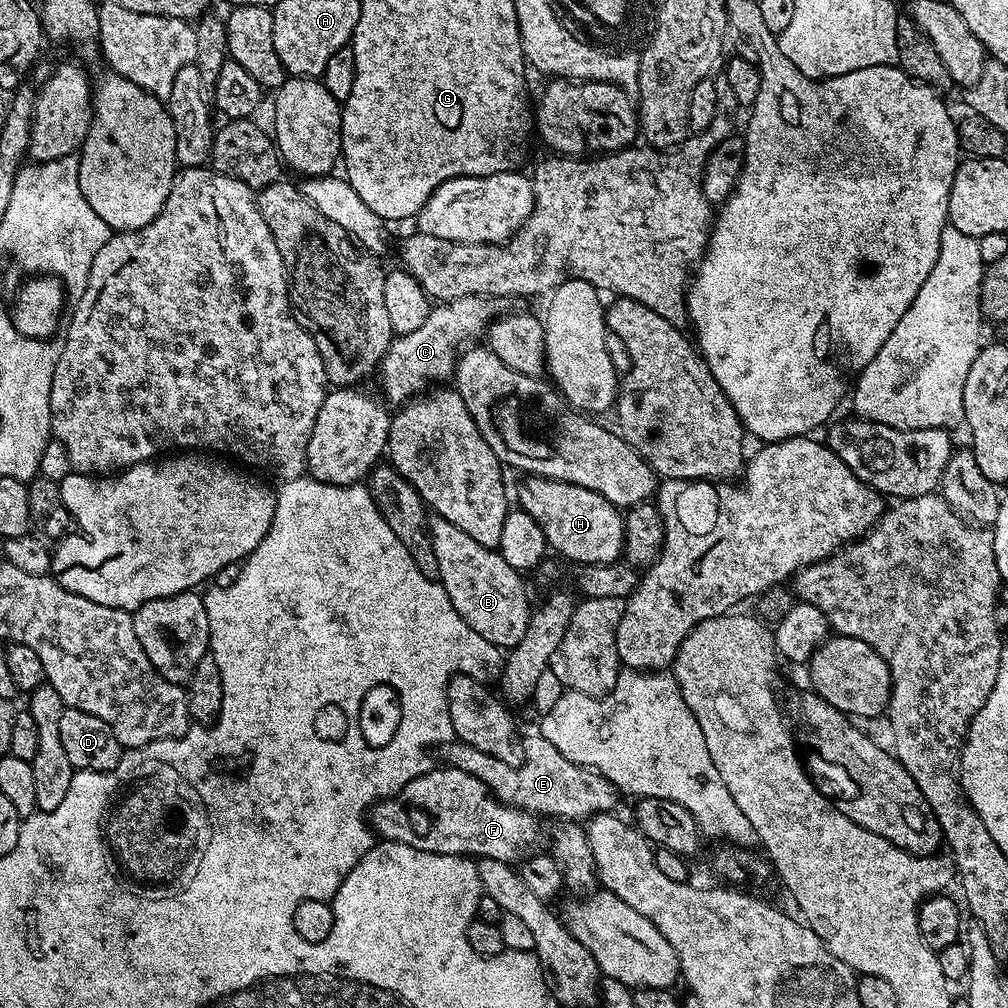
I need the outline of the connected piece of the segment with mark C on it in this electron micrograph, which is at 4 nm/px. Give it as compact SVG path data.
M471 296L445 300L429 307L426 322L410 334L396 336L386 350L382 361L385 390L392 396L400 396L403 392L415 393L415 388L427 380L451 381L456 370L456 350L479 345L485 339L490 321L501 315L500 304L496 298Z

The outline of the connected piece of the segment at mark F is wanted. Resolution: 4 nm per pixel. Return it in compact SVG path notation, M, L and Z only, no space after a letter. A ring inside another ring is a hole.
M433 766L429 772L406 782L396 795L377 799L370 809L373 833L381 841L393 840L423 852L519 861L540 832L536 821L539 819L523 808L512 808L497 800L478 777L466 774L466 770L443 767Z

